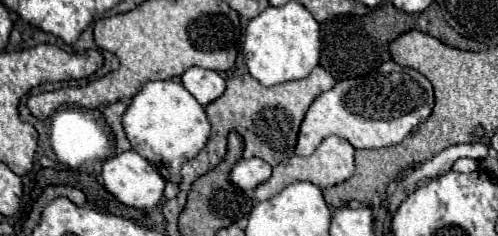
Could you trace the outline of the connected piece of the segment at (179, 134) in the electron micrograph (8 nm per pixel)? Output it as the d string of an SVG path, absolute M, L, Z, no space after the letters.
M172 79L146 81L126 107L122 127L132 149L150 163L158 165L164 179L172 183L180 181L182 165L198 155L210 135L210 123L202 105L182 87L182 83Z

